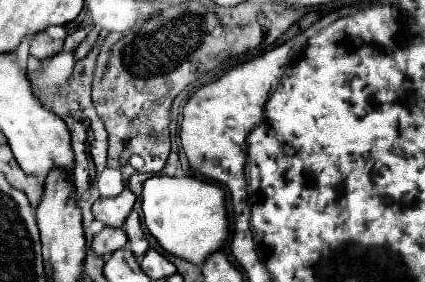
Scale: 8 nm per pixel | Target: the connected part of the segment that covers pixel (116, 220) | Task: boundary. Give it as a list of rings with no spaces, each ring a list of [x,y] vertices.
[[[126,186],[118,196],[98,198],[92,206],[92,214],[96,220],[104,222],[106,226],[118,228],[118,226],[122,226],[122,222],[130,214],[134,202],[136,202],[136,194]]]

